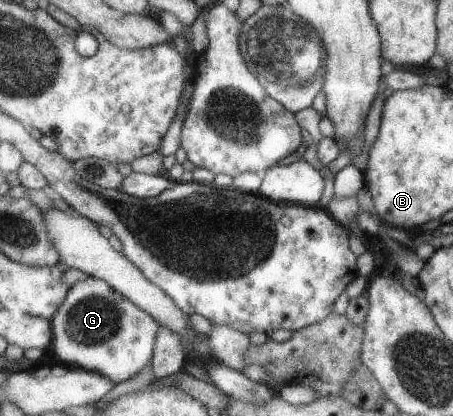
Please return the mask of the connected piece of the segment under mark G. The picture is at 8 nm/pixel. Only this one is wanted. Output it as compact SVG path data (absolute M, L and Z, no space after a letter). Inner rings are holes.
M87 276L76 281L67 288L63 301L49 321L52 331L49 348L66 366L74 364L97 372L116 384L151 364L159 324L105 280Z

